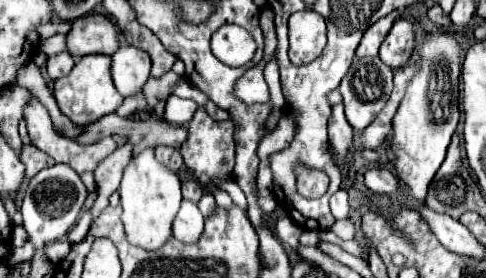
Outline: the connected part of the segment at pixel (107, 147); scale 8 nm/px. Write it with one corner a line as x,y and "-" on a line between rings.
31,98
27,104
25,104
25,124
27,124
27,130
29,130
29,136
33,140
33,144
43,150
45,154
49,154
55,162
61,162
61,164
69,164
77,174
85,172
85,170
95,170
95,166
107,158
111,152
115,152
117,144
113,138
101,138
99,142
95,144
79,144
77,140
71,140
71,138
63,138
59,136
53,126
51,126
51,116
47,112
47,108
37,100
37,98

